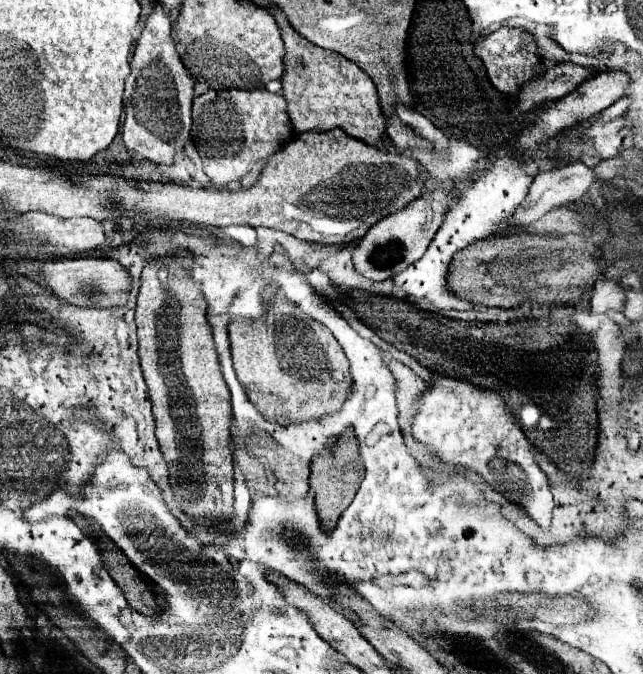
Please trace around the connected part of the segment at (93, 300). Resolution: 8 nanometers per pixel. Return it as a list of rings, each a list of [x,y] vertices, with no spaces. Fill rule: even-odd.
[[[80,256],[66,260],[44,260],[34,262],[34,266],[44,274],[44,284],[74,306],[94,306],[94,308],[114,308],[128,302],[132,290],[132,278],[122,266],[114,266],[114,260]]]

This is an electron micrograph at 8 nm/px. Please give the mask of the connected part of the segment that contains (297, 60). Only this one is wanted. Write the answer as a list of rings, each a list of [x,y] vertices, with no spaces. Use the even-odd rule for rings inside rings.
[[[268,10],[282,30],[282,40],[286,44],[286,58],[284,58],[284,76],[282,76],[282,90],[280,94],[288,102],[288,114],[296,132],[308,130],[330,130],[330,128],[344,128],[350,136],[364,140],[380,150],[384,150],[384,132],[386,132],[386,116],[382,114],[376,86],[372,84],[370,76],[358,68],[354,62],[344,58],[338,52],[324,50],[306,38],[300,38],[286,22],[284,14],[276,14],[276,10]]]

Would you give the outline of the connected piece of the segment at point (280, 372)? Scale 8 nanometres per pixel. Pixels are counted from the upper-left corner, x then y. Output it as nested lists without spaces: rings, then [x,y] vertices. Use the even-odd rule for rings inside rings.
[[[240,318],[230,324],[234,372],[256,410],[266,420],[278,424],[320,420],[338,412],[352,392],[352,376],[348,358],[332,332],[324,330],[324,334],[320,334],[320,350],[284,350],[284,354],[292,354],[292,362],[284,362],[280,344],[268,334],[264,322],[268,322],[268,318],[256,322]]]

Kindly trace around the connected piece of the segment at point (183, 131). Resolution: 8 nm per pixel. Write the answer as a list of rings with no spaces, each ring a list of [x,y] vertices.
[[[158,4],[146,20],[136,52],[130,62],[130,76],[124,88],[124,124],[122,138],[128,152],[140,160],[172,164],[176,152],[182,152],[190,140],[190,110],[194,100],[194,80],[180,62],[176,42],[170,36],[172,22]]]

